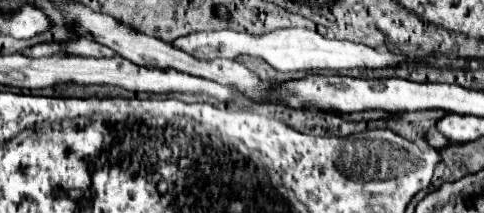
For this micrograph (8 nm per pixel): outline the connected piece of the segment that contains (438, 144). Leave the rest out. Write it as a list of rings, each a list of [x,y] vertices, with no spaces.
[[[433,128],[429,132],[425,132],[425,140],[435,150],[443,150],[447,146],[453,146],[453,142],[447,142],[447,138],[443,138],[443,134],[439,134],[439,130],[433,130]]]

